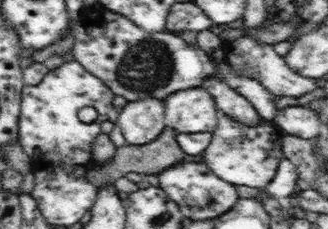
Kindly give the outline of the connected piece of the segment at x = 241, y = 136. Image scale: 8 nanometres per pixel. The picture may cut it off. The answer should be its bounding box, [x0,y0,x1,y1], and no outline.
[204,110,284,188]

